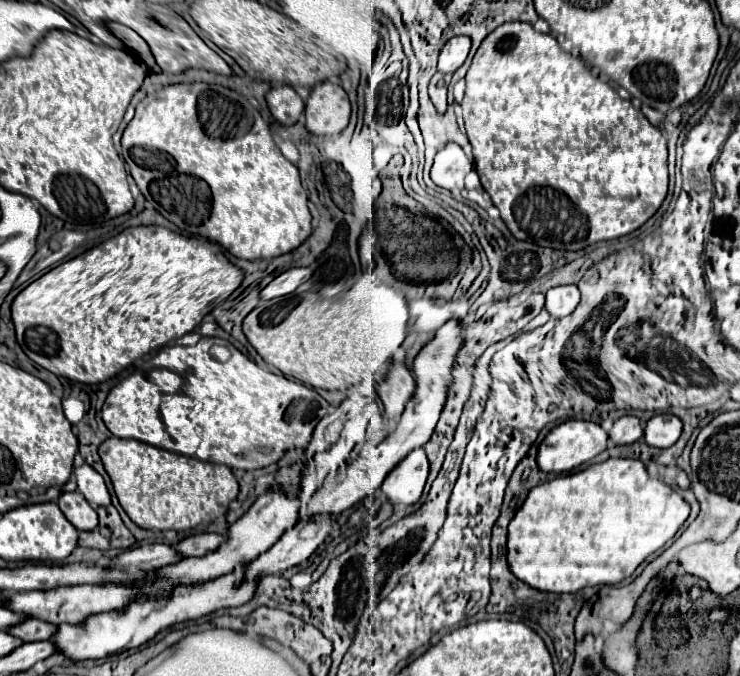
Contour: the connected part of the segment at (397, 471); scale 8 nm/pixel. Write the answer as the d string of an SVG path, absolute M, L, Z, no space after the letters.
M423 449L411 451L383 481L381 491L391 505L415 505L423 493L429 463Z

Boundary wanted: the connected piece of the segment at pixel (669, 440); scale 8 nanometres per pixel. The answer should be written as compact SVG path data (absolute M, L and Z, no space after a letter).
M661 413L645 423L645 441L653 447L671 447L681 435L681 419L671 413Z

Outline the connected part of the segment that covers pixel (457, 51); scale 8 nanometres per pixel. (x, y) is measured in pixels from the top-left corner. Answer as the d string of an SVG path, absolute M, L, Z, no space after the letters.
M465 35L451 37L439 55L439 71L441 73L455 73L467 59L471 49L471 39Z

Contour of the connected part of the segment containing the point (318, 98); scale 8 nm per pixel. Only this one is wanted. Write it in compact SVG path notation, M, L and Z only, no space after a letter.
M323 81L313 87L305 103L307 129L313 135L341 133L349 125L349 115L351 115L349 97L347 93L343 95L341 85Z

